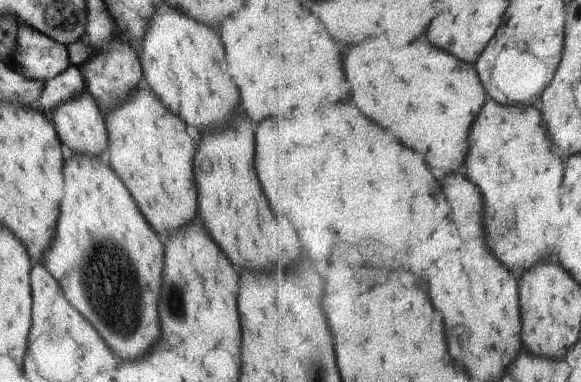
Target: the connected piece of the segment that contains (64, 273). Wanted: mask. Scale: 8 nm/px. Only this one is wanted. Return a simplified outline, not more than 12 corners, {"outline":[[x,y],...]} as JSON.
{"outline":[[104,157],[65,158],[43,266],[113,354],[159,338],[163,244]]}

